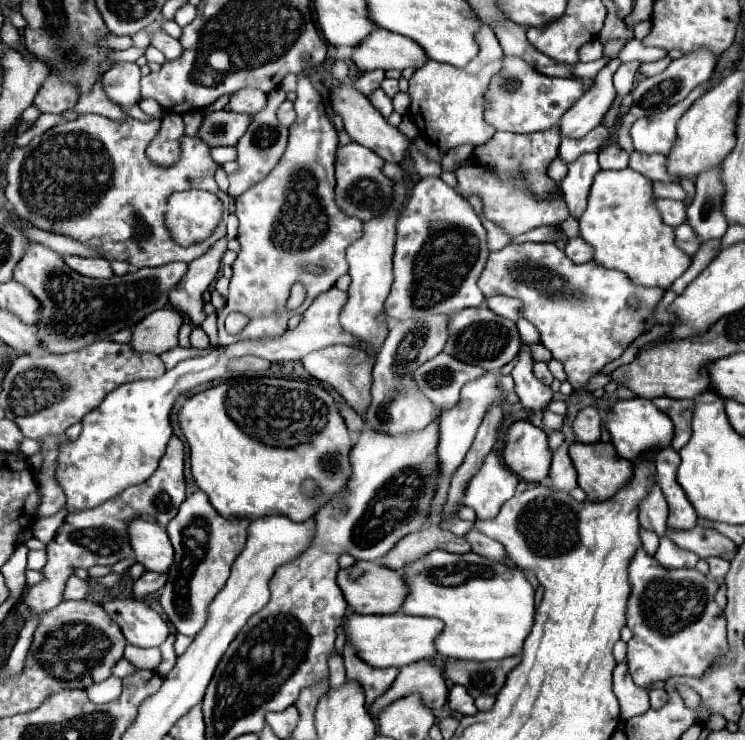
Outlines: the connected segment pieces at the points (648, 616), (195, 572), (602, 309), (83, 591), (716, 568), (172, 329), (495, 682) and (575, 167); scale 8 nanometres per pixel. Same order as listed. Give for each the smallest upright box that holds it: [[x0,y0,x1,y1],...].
[[627,549,727,689],[159,491,249,637],[479,243,663,389],[63,575,87,601],[707,557,729,579],[129,307,183,355],[445,653,519,697],[561,153,601,219]]

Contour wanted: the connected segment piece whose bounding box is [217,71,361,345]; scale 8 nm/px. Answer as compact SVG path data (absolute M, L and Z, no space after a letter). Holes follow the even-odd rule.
M307 71L299 73L299 85L297 85L297 101L295 101L295 111L297 119L289 127L289 141L283 157L275 165L275 169L259 183L249 187L243 195L235 199L237 207L237 217L239 217L239 255L233 263L233 277L229 283L229 295L227 295L227 305L217 313L217 325L219 325L219 345L231 345L243 339L259 339L265 335L281 335L287 331L287 321L295 313L305 313L305 309L311 305L311 301L331 289L335 281L347 273L347 259L345 259L345 249L351 241L355 241L361 233L361 221L355 217L345 215L337 203L335 203L335 149L337 149L337 131L331 125L325 105L321 95L313 89L311 81L307 79ZM307 265L317 265L321 269L319 275L309 273L305 267ZM301 281L307 289L307 299L303 305L295 311L287 309L287 299L289 299L289 289L293 283ZM231 311L239 311L249 315L249 323L245 329L237 335L229 335L223 327L225 317Z

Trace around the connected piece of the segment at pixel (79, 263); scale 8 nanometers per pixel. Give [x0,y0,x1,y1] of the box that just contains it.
[63,255,113,277]

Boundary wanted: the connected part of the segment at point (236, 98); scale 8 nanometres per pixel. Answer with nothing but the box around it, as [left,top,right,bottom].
[229,89,267,115]

